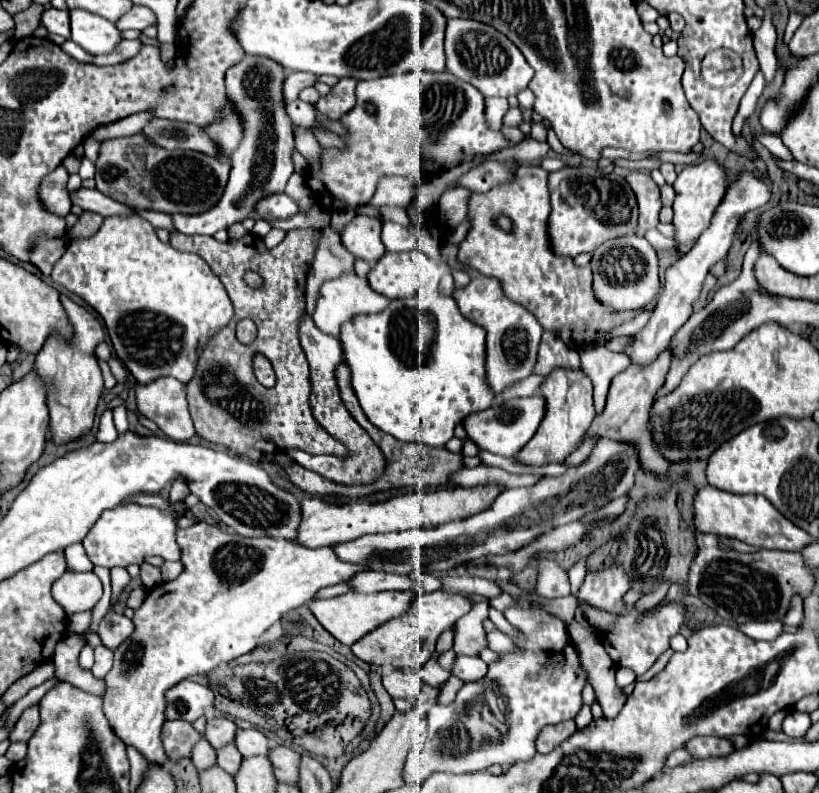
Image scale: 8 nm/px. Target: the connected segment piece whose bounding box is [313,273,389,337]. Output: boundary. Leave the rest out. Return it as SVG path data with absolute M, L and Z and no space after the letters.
M345 273L345 275L339 275L335 279L329 279L327 283L321 285L321 289L317 293L317 301L315 301L313 321L323 333L339 337L339 329L341 329L343 321L349 321L359 313L383 311L387 307L387 301L389 301L387 297L371 291L371 285L367 283L367 279L359 277L357 273Z

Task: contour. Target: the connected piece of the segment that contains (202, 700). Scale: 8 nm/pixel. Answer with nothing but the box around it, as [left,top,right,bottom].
[165,679,213,723]

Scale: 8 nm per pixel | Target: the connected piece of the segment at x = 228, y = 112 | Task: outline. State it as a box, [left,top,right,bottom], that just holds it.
[205,103,241,157]

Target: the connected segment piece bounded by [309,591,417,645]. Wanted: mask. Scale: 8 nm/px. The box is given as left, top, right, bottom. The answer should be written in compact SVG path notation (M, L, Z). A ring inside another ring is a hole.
M383 591L383 593L345 593L333 599L313 599L309 603L311 613L315 615L315 619L335 637L339 639L343 645L353 645L355 641L359 641L363 635L367 635L371 629L379 627L381 623L403 615L411 601L415 599L415 593L397 593L397 591Z

